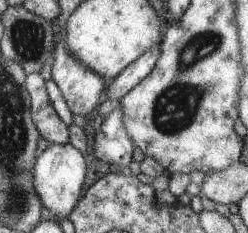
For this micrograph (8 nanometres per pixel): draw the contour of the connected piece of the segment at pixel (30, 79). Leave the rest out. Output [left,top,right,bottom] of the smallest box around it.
[24,73,69,144]

